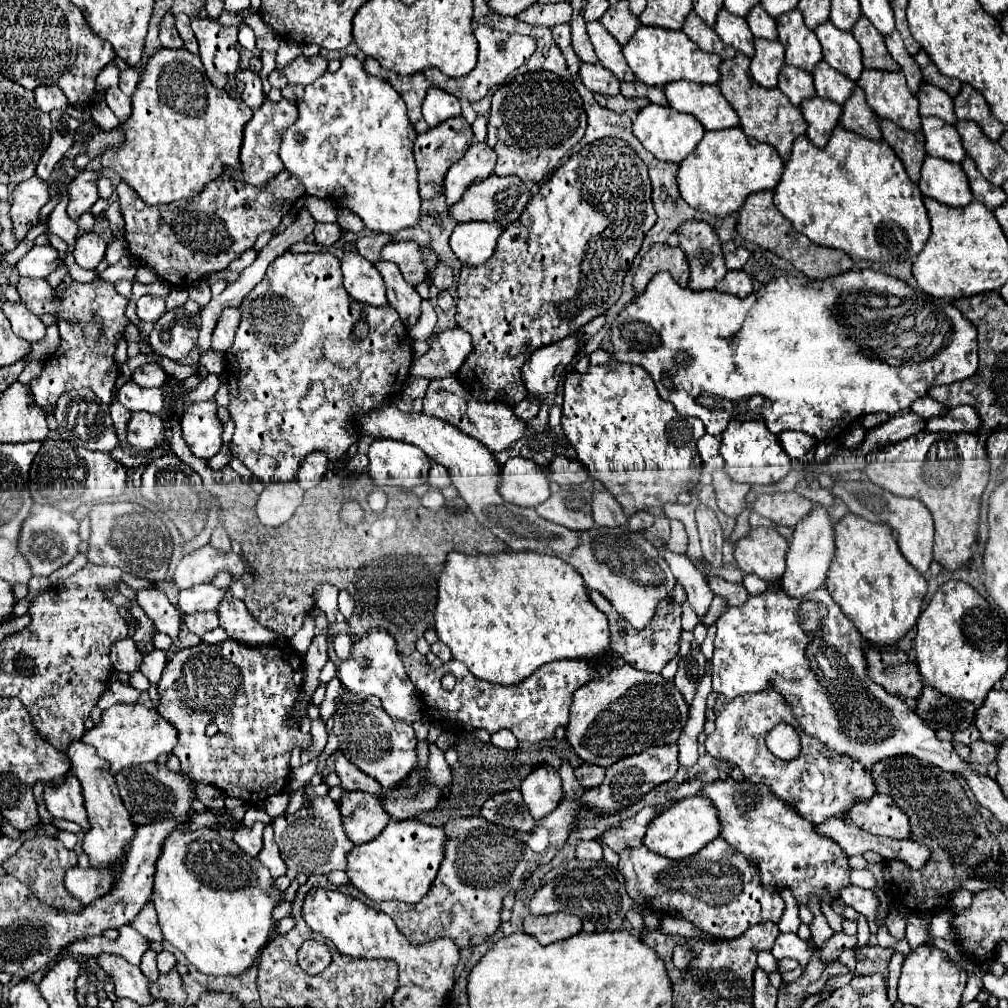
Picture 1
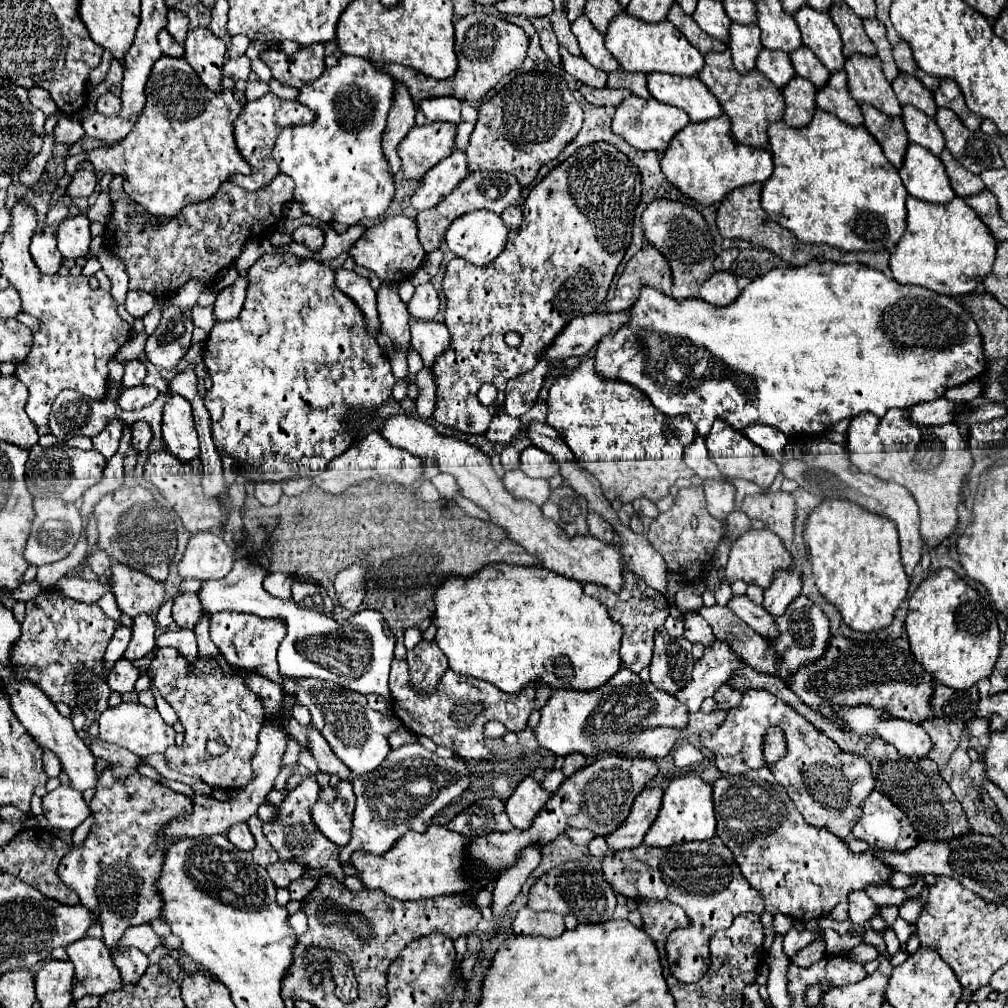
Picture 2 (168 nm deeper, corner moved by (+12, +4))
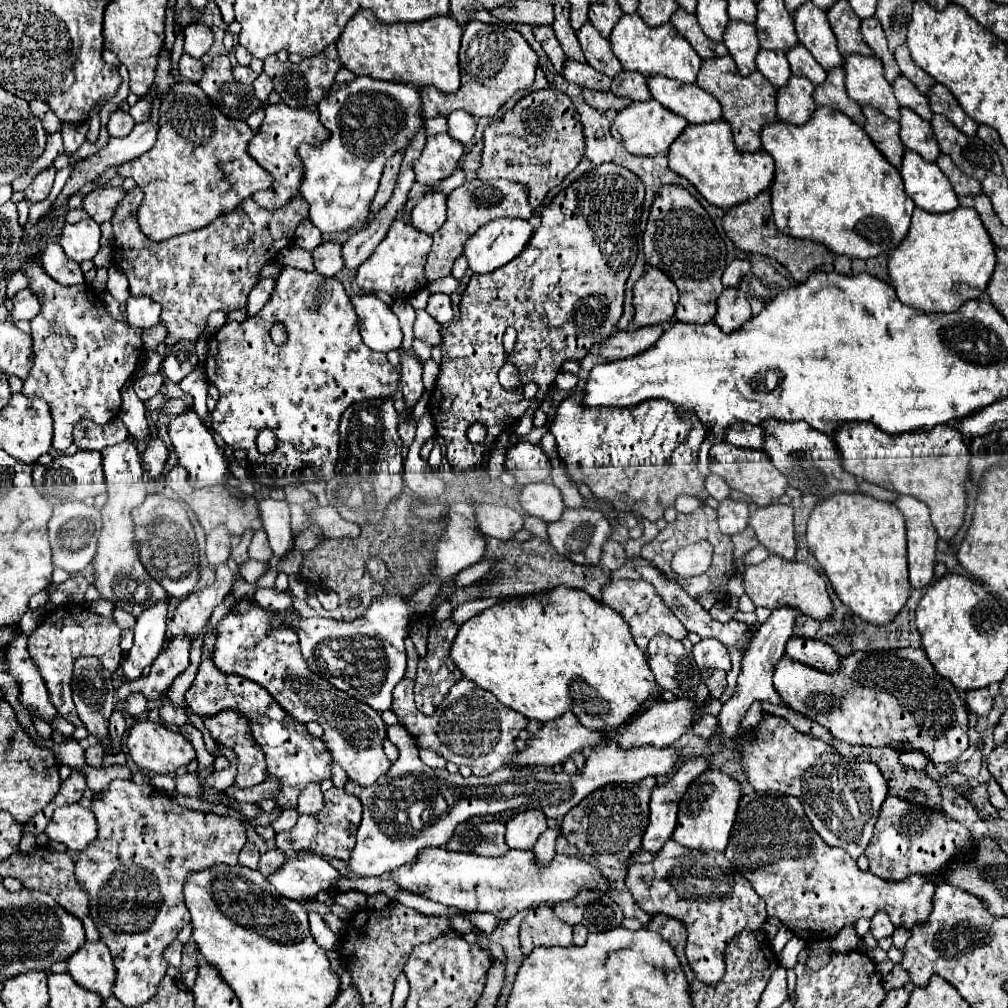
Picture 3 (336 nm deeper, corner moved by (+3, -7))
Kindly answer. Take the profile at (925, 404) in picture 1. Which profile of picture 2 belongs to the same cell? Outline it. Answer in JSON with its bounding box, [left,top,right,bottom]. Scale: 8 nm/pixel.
[944,380,983,403]

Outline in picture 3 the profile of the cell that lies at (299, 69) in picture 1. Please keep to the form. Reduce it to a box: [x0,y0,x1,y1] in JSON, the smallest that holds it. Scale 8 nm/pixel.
[264,45,340,107]

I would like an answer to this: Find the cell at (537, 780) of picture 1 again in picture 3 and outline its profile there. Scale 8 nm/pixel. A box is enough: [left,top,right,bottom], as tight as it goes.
[506,811,546,849]

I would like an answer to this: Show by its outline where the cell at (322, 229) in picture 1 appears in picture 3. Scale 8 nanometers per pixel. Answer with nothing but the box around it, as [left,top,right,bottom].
[314,243,344,277]

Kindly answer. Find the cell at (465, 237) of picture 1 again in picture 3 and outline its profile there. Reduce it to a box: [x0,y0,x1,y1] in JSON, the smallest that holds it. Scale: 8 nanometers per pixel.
[464,219,534,273]

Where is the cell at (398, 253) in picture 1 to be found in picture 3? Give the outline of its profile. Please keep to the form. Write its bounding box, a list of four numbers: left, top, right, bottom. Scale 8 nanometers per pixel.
[356,219,432,299]

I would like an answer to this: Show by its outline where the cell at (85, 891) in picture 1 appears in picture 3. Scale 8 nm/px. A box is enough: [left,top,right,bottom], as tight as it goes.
[76,779,246,1007]

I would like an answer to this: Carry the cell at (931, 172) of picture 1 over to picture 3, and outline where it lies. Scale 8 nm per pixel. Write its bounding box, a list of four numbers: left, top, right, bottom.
[900,149,960,213]

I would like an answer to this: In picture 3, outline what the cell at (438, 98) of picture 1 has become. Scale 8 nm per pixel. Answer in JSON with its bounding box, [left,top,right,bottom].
[448,111,476,143]

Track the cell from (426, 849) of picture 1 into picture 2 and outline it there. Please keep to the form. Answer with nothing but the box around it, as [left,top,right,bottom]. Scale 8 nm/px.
[351,826,471,900]

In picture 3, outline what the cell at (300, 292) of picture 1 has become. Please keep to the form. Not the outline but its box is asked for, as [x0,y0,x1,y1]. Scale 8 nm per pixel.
[206,267,400,487]

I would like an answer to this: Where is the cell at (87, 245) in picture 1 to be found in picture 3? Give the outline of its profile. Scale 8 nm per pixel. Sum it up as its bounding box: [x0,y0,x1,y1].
[58,217,100,263]

